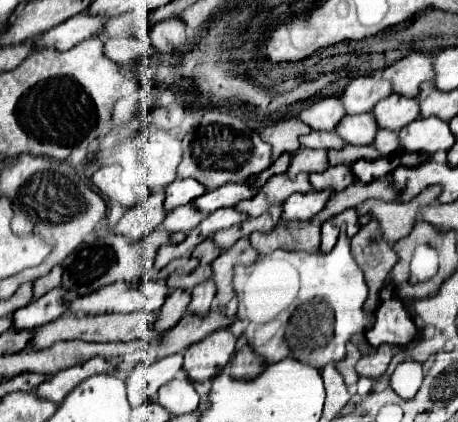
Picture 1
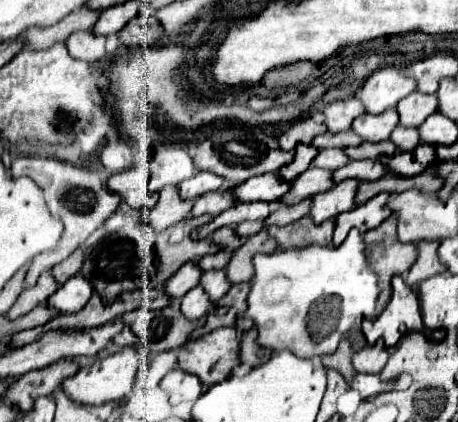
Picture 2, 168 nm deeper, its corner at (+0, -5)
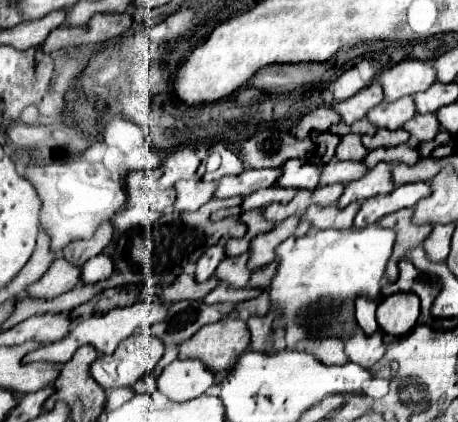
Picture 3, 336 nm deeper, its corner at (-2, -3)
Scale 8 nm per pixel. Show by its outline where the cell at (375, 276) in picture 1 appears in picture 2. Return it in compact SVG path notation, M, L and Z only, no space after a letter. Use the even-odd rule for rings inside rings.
M395 216L365 234L365 254L369 268L379 276L381 294L377 298L377 312L385 310L391 298L391 278L409 270L417 258L415 244L405 244L397 238Z

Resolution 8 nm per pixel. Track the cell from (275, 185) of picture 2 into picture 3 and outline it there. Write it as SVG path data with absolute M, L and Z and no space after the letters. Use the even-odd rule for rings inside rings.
M289 160L283 166L283 174L279 176L279 186L283 188L309 188L315 190L319 186L323 166L309 160Z

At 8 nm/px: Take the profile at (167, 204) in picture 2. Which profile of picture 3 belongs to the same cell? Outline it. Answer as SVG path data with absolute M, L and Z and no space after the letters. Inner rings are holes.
M189 180L189 182L177 182L177 200L175 210L177 212L191 212L199 210L203 204L207 204L217 188L217 182L203 182L203 180Z

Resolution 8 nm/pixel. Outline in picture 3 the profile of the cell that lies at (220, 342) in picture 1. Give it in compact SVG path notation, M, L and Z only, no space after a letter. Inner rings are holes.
M227 316L207 328L201 328L191 340L179 344L179 358L199 358L213 372L223 372L229 364L245 352L251 334L245 320Z

